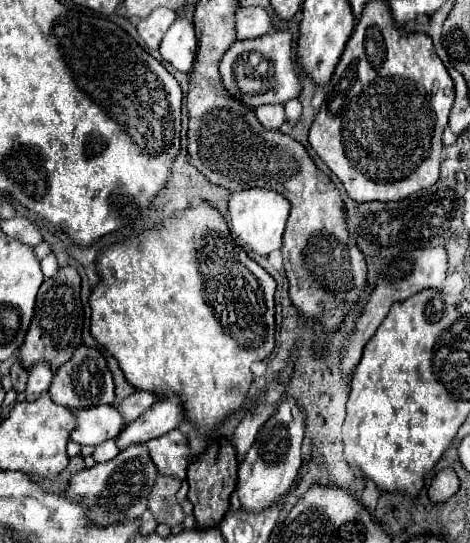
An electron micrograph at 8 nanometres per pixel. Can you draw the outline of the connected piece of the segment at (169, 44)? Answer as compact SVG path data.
M177 17L159 45L161 57L167 63L171 63L177 71L189 73L195 61L195 51L197 51L197 39L193 33L193 25L187 19Z

